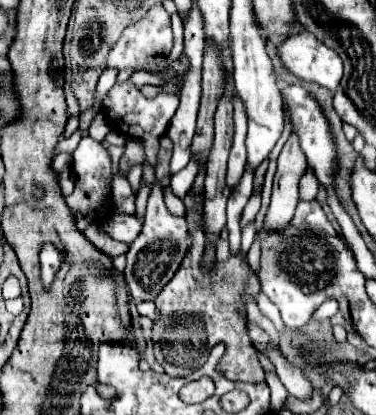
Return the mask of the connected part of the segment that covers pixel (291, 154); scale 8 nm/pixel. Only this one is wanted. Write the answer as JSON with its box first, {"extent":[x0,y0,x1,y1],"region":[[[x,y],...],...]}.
{"extent":[264,133,308,231],"region":[[[292,133],[278,157],[278,169],[276,169],[274,187],[272,187],[272,201],[264,217],[266,231],[282,231],[290,225],[296,205],[300,201],[298,181],[306,171],[306,167],[308,167],[308,161],[304,151],[300,149],[300,139],[296,133]]]}

